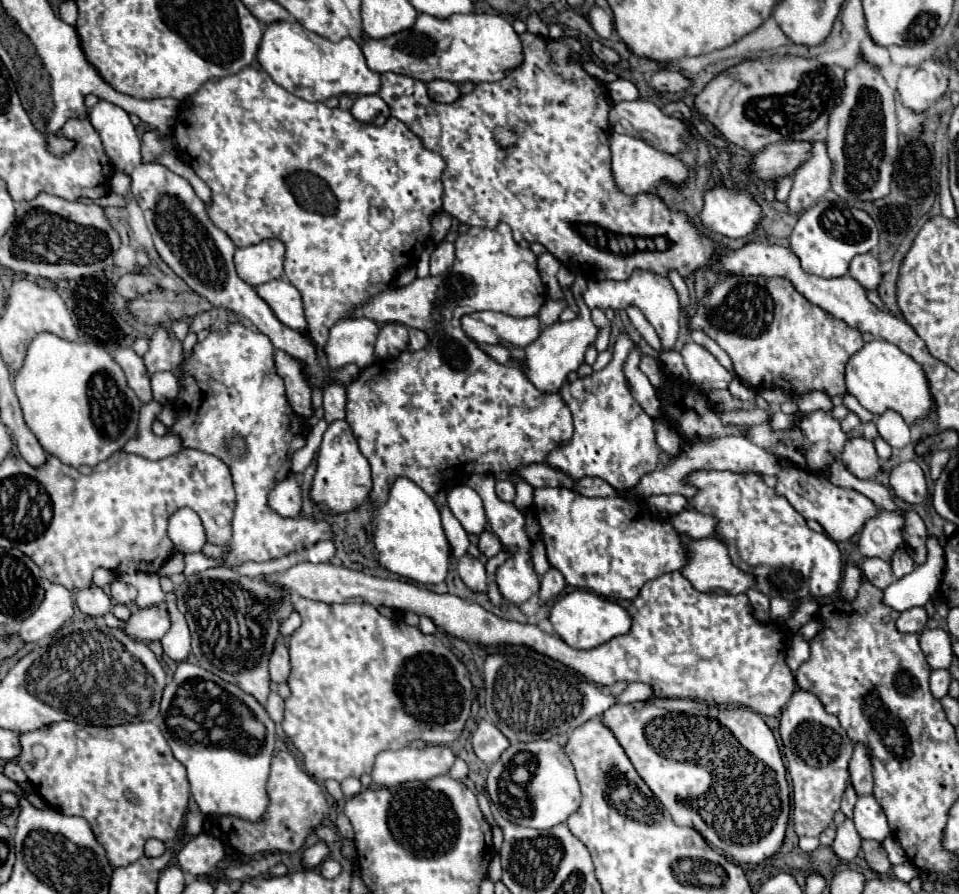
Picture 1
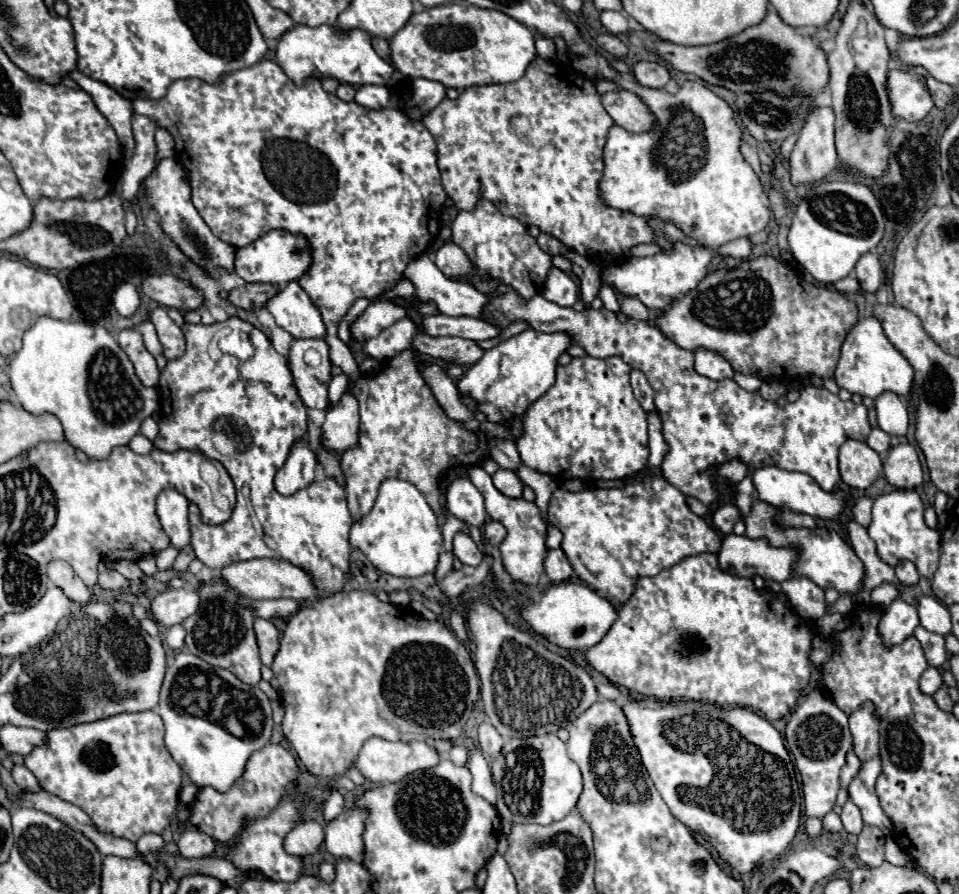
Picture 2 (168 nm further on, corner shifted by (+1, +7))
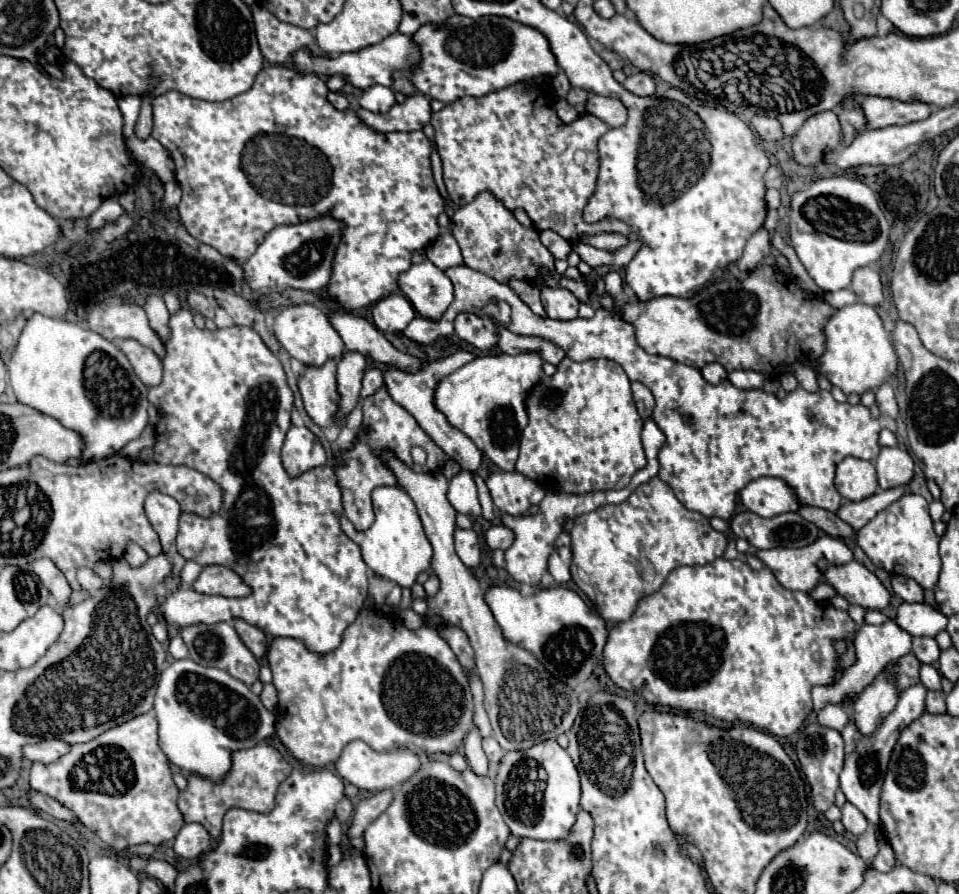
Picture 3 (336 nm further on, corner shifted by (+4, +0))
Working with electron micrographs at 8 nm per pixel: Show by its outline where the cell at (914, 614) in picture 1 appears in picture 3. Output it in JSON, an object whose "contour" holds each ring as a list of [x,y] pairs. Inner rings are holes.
{"contour":[[[887,620],[881,626],[873,626],[873,624],[863,624],[856,633],[853,641],[856,653],[856,661],[849,668],[844,670],[841,679],[832,686],[815,686],[813,688],[813,704],[815,710],[823,710],[827,704],[837,704],[843,706],[844,699],[855,698],[859,696],[865,686],[869,686],[873,682],[873,678],[893,660],[899,660],[901,656],[909,654],[911,650],[911,636],[899,628],[893,620]]]}

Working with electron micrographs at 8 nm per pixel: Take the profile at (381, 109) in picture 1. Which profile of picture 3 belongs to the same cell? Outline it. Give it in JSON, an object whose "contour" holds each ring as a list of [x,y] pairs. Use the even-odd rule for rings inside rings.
{"contour":[[[371,86],[363,92],[363,96],[359,98],[359,104],[369,110],[369,112],[387,112],[393,104],[397,104],[395,100],[395,92],[387,86]]]}

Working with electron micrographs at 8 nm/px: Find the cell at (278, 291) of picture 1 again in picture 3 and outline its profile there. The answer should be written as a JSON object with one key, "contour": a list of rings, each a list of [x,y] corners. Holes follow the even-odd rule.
{"contour":[[[313,304],[287,306],[279,310],[275,316],[275,336],[293,358],[297,358],[299,362],[307,366],[315,366],[315,368],[323,366],[327,360],[339,360],[345,352],[345,344],[341,336],[329,324],[327,316]]]}

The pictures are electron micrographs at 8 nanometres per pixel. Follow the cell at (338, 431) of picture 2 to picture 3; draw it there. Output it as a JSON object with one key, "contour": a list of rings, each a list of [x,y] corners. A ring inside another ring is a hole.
{"contour":[[[345,350],[337,362],[337,386],[341,394],[339,416],[341,418],[347,418],[359,400],[365,368],[367,368],[367,358],[361,352]]]}

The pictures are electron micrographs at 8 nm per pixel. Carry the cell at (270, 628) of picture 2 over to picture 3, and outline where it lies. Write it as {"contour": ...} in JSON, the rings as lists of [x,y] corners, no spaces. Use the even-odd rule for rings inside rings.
{"contour":[[[235,620],[235,628],[237,628],[237,634],[241,636],[243,644],[257,658],[263,658],[265,652],[267,652],[267,638],[265,638],[265,634],[259,628],[255,628],[255,626],[251,626],[251,624],[243,622],[243,620]]]}

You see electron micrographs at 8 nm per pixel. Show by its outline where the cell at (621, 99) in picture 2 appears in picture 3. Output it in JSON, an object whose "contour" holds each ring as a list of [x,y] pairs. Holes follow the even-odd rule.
{"contour":[[[589,94],[587,102],[585,102],[585,110],[589,114],[597,116],[599,120],[603,120],[611,128],[623,126],[627,122],[627,108],[617,98],[605,98],[605,96],[597,96],[597,94]]]}

